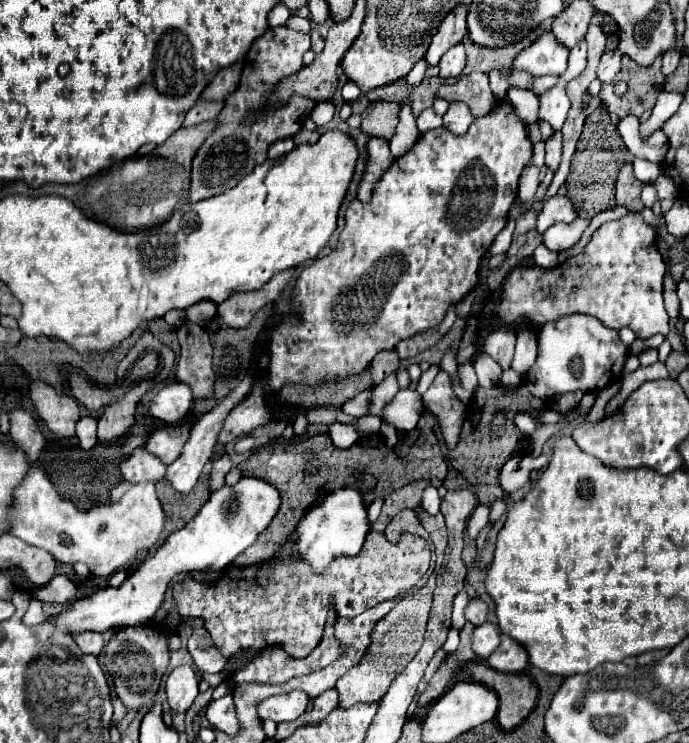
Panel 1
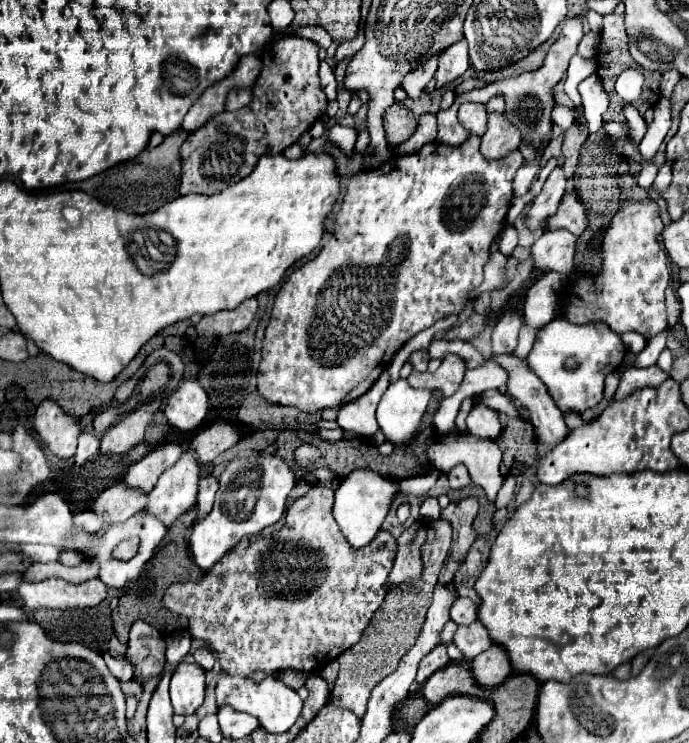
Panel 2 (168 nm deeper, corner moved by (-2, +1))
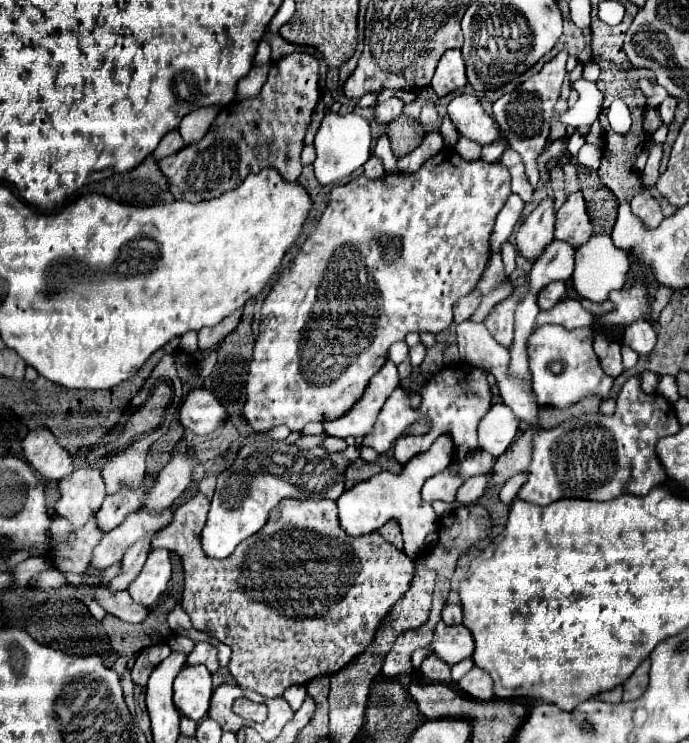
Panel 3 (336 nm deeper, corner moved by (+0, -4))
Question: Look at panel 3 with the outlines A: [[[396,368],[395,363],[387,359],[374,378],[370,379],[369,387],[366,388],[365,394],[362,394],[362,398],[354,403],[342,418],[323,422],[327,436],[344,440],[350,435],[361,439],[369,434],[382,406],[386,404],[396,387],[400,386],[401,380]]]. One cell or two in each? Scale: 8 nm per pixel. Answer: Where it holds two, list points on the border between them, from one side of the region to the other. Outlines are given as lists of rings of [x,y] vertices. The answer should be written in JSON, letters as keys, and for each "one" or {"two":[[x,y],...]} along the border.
{"A":"one"}

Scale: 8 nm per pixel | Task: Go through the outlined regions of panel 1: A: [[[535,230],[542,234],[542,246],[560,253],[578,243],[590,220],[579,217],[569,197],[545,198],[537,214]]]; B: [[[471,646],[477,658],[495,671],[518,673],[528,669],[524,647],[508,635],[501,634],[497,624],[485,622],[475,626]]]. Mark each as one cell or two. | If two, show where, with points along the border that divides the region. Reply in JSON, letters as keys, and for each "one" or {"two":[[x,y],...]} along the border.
{"A":{"two":[[578,217],[571,222],[554,222],[542,234]]},"B":{"two":[[501,634],[493,651],[483,660]]}}

